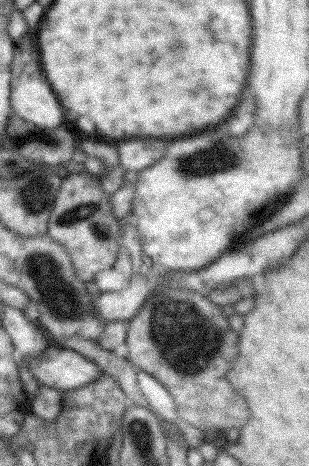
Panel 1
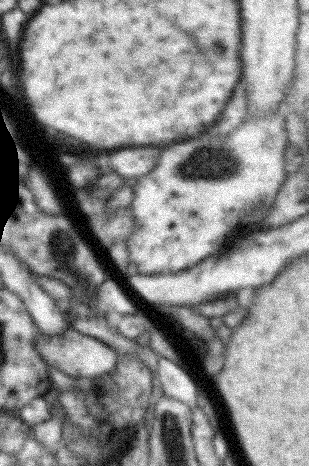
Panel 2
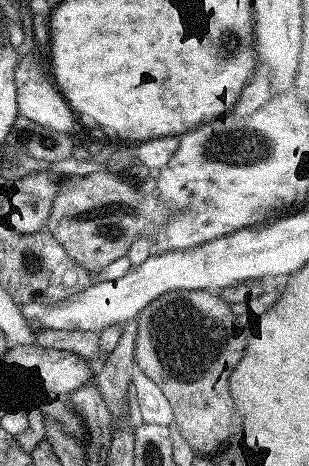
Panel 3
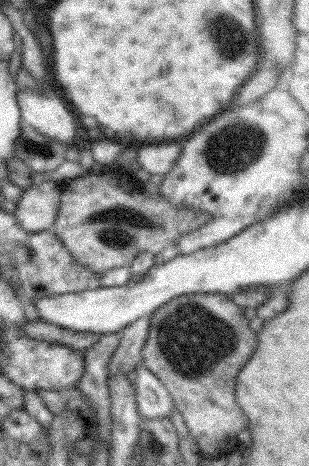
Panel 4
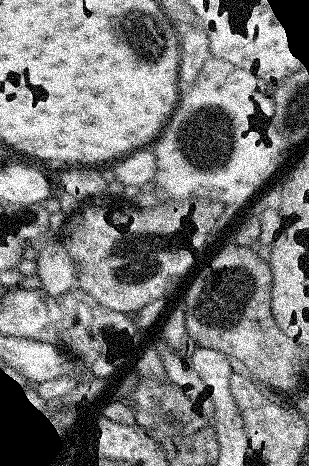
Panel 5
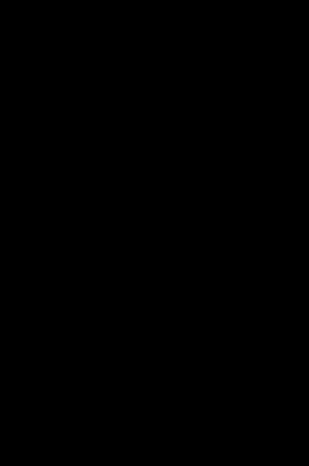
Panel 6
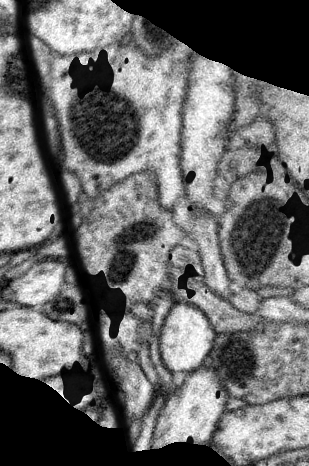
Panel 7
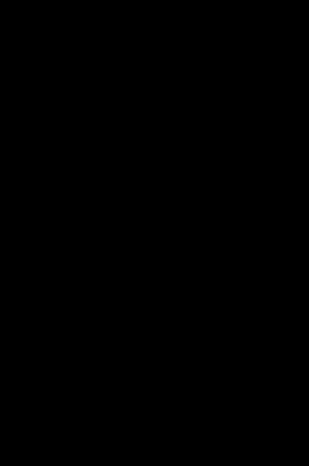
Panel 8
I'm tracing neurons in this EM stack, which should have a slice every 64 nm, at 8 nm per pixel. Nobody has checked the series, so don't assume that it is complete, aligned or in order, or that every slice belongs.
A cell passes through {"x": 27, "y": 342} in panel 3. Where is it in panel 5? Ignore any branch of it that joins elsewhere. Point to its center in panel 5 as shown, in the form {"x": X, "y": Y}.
{"x": 40, "y": 362}

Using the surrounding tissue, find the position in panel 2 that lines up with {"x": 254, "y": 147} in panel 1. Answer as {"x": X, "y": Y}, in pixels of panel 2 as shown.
{"x": 236, "y": 153}

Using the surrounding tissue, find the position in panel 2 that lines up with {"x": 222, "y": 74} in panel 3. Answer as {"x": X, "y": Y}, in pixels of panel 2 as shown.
{"x": 209, "y": 82}

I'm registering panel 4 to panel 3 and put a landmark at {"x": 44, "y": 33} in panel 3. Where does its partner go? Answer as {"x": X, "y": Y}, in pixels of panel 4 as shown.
{"x": 41, "y": 30}

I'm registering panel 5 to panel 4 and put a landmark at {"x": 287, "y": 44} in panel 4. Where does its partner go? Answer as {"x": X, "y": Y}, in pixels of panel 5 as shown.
{"x": 190, "y": 12}

